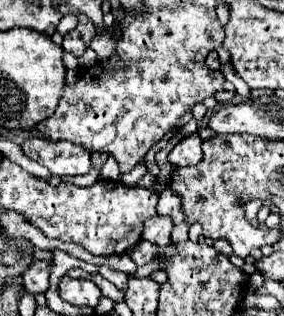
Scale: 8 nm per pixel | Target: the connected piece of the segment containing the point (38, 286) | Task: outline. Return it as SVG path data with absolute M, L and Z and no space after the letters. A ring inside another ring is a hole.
M42 261L30 263L22 275L22 291L28 295L46 293L48 275L50 275L50 267L46 267L46 263L42 263Z

